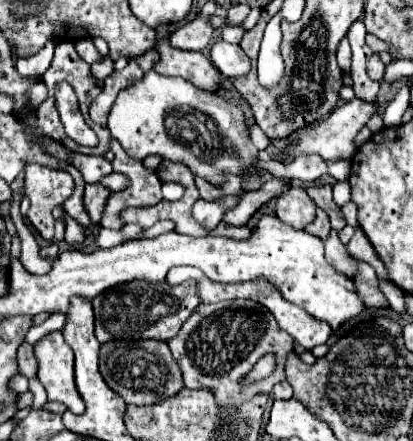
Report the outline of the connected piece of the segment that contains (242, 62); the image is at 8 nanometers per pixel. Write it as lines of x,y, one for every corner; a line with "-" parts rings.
218,41
210,49
210,59
214,67
228,79
244,77
250,71
250,59
244,55
240,45

